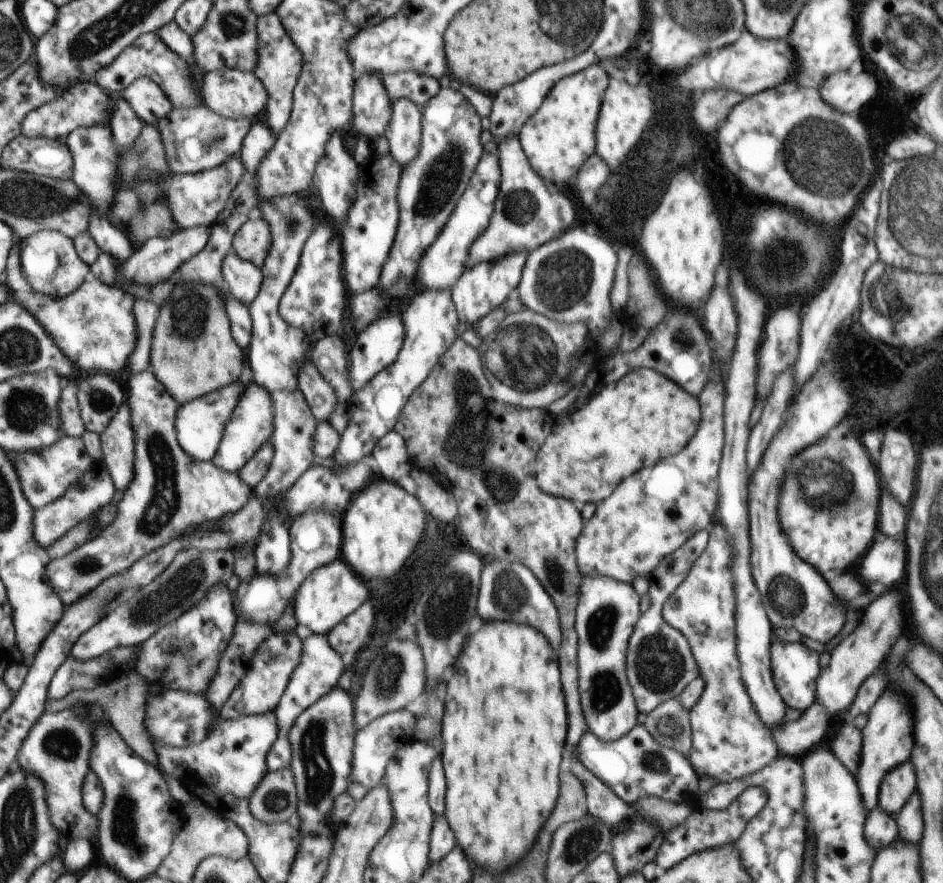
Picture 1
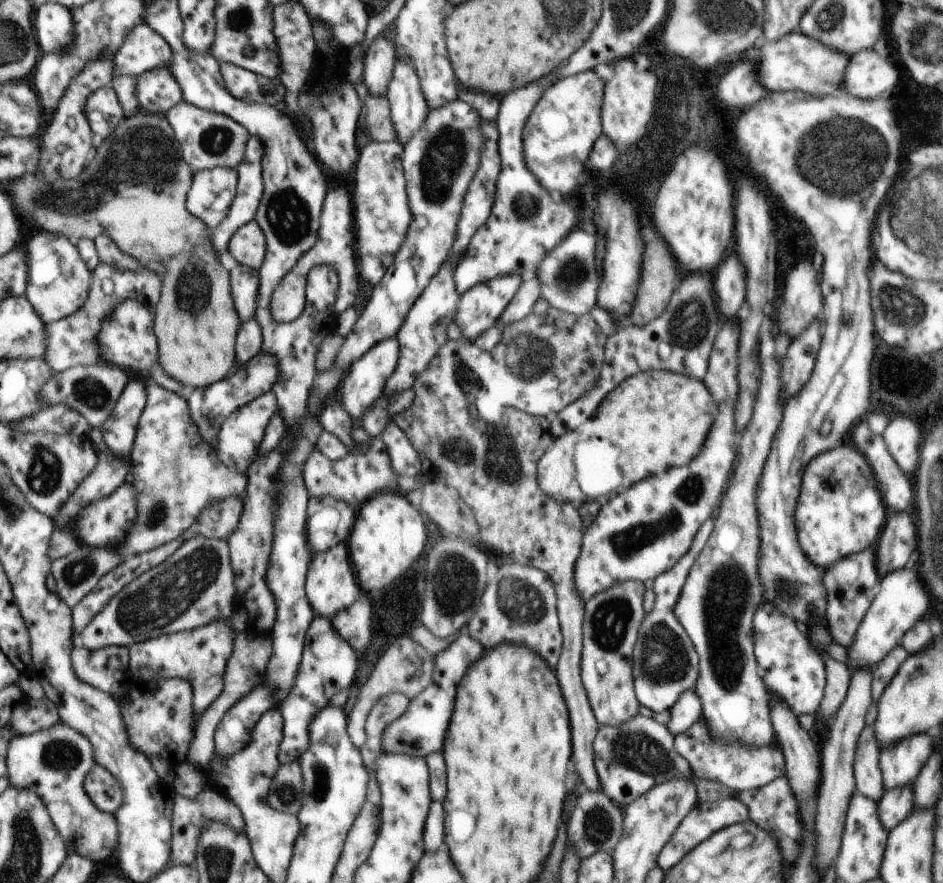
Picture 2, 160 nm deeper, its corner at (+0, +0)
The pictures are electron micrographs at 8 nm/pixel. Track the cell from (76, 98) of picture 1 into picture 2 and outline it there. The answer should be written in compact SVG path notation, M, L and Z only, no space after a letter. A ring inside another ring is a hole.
M110 87L96 89L87 98L85 113L93 134L105 139L114 130L121 128L125 116L116 91Z

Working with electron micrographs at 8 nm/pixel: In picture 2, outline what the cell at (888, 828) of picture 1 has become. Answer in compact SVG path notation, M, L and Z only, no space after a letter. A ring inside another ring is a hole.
M902 786L888 790L878 804L878 816L888 830L898 826L914 808L914 792L912 786Z

